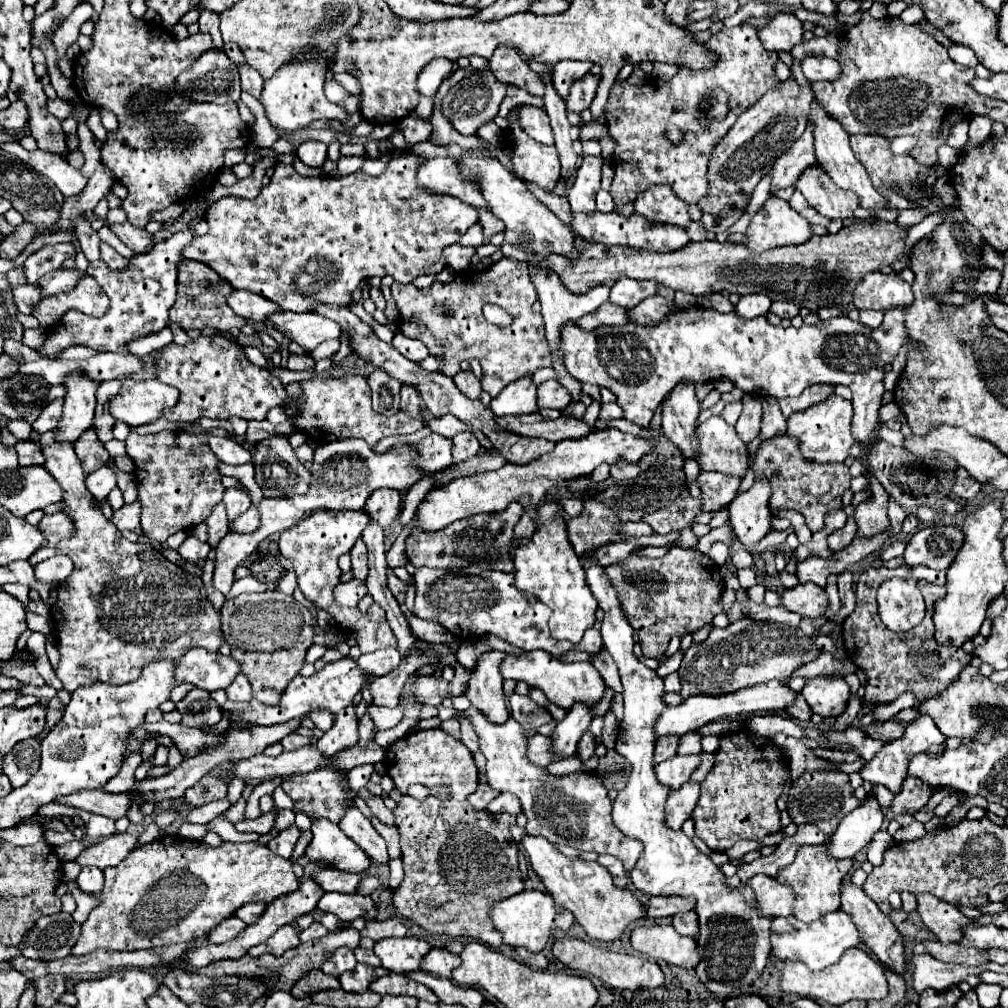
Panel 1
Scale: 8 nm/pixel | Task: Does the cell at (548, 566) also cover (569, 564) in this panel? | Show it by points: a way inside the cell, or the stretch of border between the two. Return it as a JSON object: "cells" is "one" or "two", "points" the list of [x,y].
{"cells":"one","points":[[569,555]]}

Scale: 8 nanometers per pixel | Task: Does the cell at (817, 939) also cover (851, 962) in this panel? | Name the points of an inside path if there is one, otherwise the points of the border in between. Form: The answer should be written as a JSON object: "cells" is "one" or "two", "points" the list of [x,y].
{"cells":"two","points":[[782,965],[789,961],[801,961],[811,968],[812,971],[821,971],[837,963],[847,950],[854,947],[862,947]]}

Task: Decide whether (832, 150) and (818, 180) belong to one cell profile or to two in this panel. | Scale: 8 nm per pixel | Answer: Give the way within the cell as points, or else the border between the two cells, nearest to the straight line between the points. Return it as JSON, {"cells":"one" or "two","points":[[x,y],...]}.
{"cells":"two","points":[[817,164],[832,179],[835,186],[854,192],[858,196],[859,206]]}

